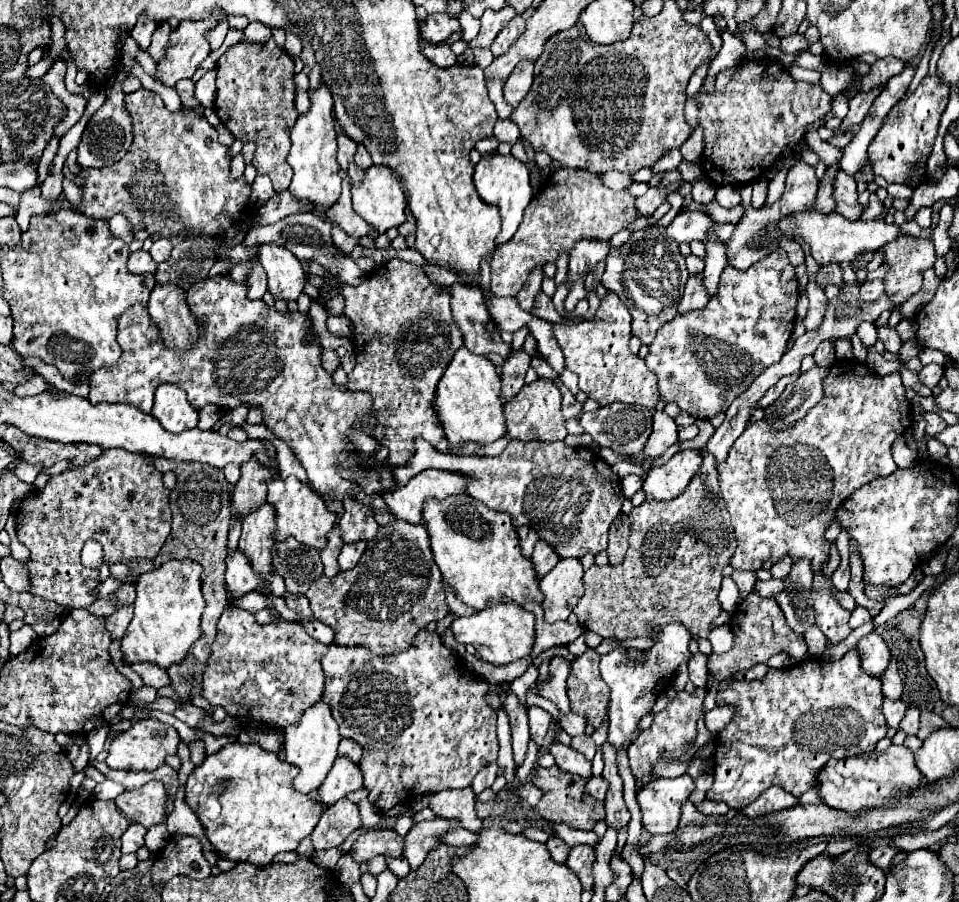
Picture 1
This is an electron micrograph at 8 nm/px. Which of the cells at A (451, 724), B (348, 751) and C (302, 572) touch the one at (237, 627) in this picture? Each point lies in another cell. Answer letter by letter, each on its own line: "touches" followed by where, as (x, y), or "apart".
A: touches (323, 672)
B: apart
C: apart

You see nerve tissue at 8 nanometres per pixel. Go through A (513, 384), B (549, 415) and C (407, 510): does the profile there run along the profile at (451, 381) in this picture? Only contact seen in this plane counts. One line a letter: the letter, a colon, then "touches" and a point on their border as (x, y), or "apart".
A: touches (501, 388)
B: touches (504, 419)
C: apart

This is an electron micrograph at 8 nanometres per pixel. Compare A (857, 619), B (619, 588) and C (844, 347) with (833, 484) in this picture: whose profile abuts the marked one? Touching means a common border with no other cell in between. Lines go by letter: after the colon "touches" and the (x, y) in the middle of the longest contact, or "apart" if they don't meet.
A: touches (849, 623)
B: touches (727, 512)
C: touches (844, 358)

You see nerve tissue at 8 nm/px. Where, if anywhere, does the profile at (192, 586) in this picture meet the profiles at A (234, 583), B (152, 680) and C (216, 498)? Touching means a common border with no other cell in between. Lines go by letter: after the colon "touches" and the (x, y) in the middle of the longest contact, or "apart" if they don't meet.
A: apart
B: touches (149, 662)
C: touches (204, 603)

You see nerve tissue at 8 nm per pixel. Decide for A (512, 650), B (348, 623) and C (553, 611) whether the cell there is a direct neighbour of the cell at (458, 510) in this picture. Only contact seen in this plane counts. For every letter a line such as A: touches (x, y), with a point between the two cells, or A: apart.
A: touches (499, 602)
B: touches (432, 554)
C: touches (541, 591)

